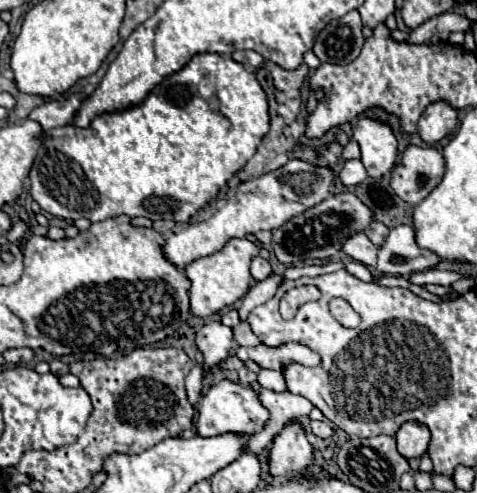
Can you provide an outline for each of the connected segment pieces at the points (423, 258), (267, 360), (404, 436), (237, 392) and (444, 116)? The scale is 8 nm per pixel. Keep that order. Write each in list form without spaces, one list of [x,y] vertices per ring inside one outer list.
[[[396,226],[390,230],[386,244],[378,250],[378,266],[380,274],[392,276],[408,276],[412,272],[422,272],[434,268],[442,262],[442,258],[426,248],[416,244],[416,234],[412,226]]]
[[[284,342],[280,346],[266,346],[266,344],[258,344],[254,348],[236,348],[236,354],[240,360],[252,360],[256,362],[260,368],[270,368],[270,370],[284,370],[288,364],[298,362],[302,366],[316,366],[320,362],[320,356],[298,342]]]
[[[404,422],[394,436],[398,444],[398,452],[404,458],[420,458],[428,450],[430,430],[418,422]]]
[[[220,380],[218,384],[212,384],[206,396],[202,396],[202,402],[198,406],[198,434],[200,436],[218,436],[226,432],[238,432],[238,434],[254,434],[260,432],[264,422],[268,420],[268,410],[260,402],[258,394],[250,386],[242,386],[232,380]]]
[[[446,102],[430,104],[418,120],[418,134],[426,144],[434,144],[448,136],[458,124],[458,112]]]

